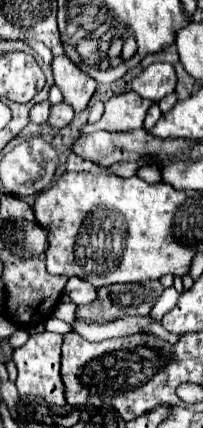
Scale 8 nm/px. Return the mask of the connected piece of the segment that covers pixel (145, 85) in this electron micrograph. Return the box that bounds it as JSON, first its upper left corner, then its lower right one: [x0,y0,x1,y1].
[132,62,176,102]

